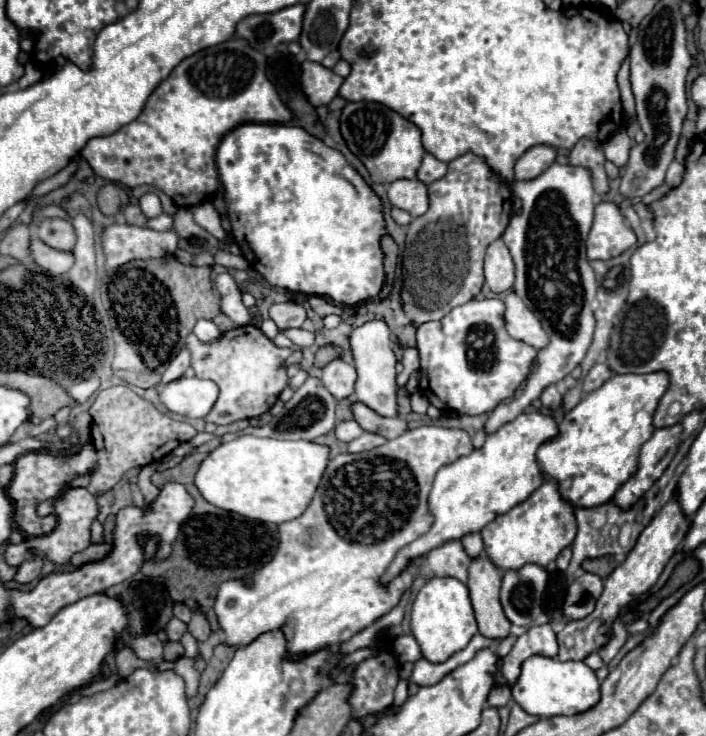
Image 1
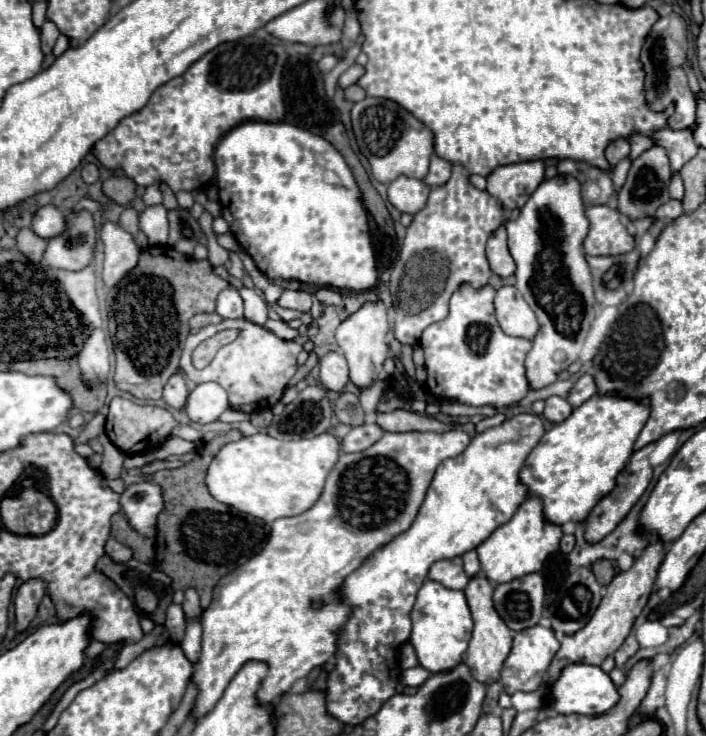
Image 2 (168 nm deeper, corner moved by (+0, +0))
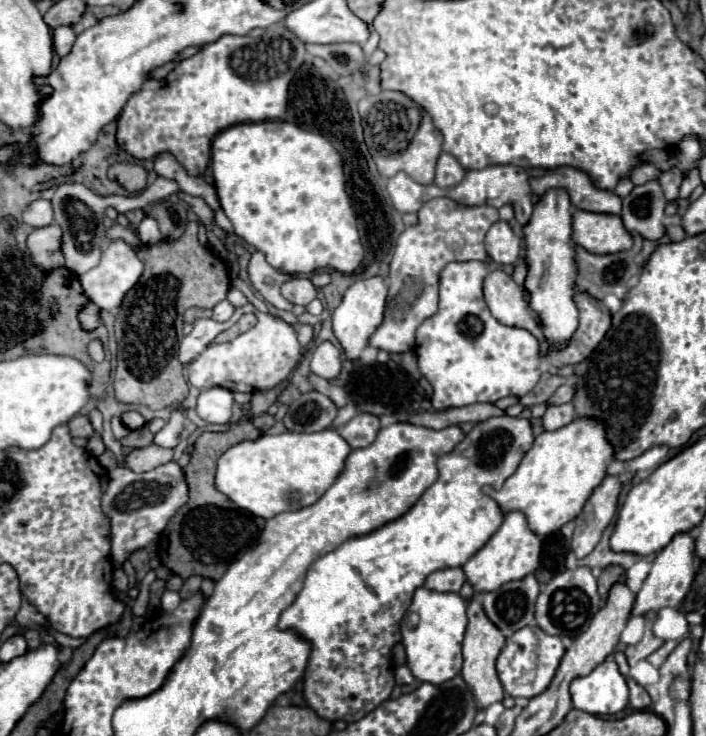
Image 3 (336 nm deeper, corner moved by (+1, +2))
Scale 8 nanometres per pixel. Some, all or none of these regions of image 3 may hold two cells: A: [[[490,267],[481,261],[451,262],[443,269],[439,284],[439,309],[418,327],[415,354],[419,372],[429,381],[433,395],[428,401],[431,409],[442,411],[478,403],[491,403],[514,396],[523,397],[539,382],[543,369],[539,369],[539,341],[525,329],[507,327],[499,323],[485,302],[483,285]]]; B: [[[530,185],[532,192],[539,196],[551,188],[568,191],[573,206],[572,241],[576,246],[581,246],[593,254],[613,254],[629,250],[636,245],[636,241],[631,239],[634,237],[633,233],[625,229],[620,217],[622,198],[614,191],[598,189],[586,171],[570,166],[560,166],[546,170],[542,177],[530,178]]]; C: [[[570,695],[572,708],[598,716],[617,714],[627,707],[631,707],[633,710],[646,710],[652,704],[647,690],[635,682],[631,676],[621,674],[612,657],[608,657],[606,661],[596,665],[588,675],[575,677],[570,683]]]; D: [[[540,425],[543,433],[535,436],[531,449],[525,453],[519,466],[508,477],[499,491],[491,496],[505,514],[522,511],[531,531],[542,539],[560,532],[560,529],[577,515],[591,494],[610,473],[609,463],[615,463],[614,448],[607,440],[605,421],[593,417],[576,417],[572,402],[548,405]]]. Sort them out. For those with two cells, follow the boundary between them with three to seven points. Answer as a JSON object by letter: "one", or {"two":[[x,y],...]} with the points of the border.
{"A":"one","B":{"two":[[573,209],[580,208],[619,215]]},"C":{"two":[[625,676],[624,679],[628,689],[627,703],[629,706]]},"D":{"two":[[576,417],[554,430],[543,429]]}}

